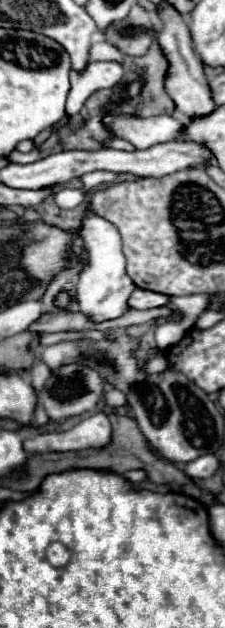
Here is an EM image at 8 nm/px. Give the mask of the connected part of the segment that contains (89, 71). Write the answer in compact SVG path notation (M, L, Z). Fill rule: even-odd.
M87 62L87 66L77 72L71 70L71 92L67 98L67 114L77 114L85 100L97 90L111 88L123 76L123 66L119 62Z

